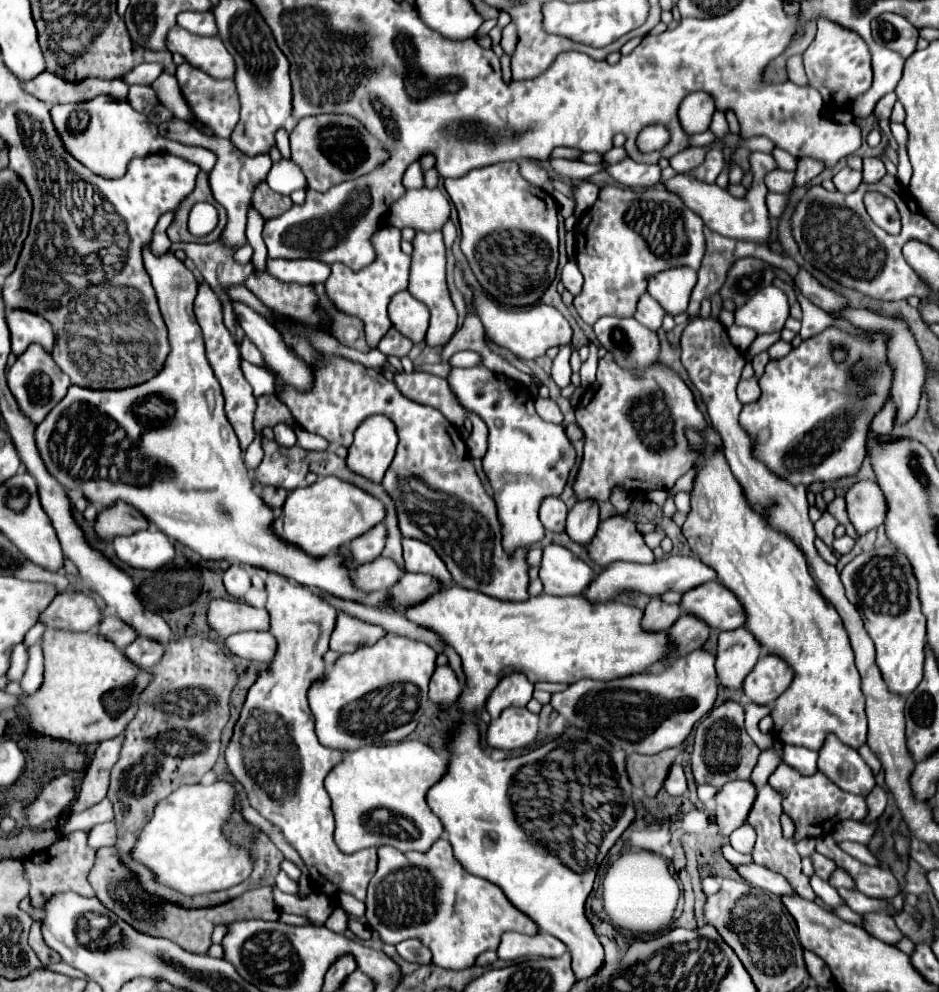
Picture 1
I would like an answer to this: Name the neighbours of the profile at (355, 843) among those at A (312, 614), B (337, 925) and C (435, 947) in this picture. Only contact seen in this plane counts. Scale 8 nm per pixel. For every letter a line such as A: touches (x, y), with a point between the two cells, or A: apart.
A: touches (334, 817)
B: apart
C: touches (410, 850)

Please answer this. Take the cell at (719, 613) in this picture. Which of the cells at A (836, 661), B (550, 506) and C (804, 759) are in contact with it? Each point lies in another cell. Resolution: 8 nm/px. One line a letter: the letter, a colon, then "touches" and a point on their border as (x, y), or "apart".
A: touches (735, 597)
B: apart
C: apart

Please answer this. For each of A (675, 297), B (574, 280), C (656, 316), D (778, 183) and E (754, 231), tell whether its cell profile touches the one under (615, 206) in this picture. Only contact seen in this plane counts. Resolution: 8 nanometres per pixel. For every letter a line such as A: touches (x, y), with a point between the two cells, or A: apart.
A: touches (668, 269)
B: touches (581, 275)
C: touches (637, 302)
D: apart
E: touches (685, 204)

